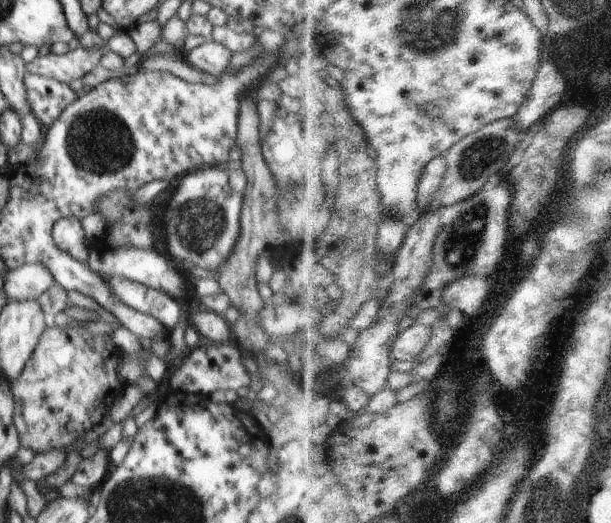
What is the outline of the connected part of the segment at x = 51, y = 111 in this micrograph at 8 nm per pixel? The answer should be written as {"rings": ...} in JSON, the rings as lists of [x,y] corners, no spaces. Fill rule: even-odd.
{"rings":[[[27,72],[24,85],[31,112],[40,125],[45,125],[45,127],[50,127],[61,116],[61,113],[78,98],[69,84],[46,76]]]}

